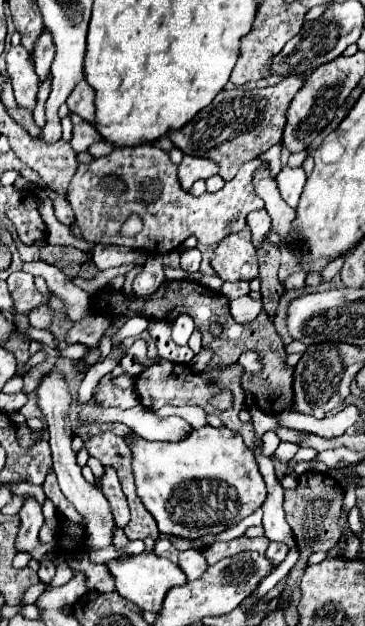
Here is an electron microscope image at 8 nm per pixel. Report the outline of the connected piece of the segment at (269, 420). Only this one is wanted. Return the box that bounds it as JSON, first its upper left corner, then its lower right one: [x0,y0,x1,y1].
[249,405,279,437]

